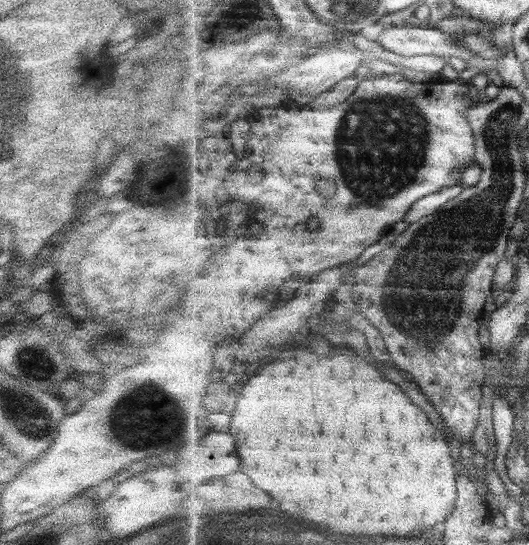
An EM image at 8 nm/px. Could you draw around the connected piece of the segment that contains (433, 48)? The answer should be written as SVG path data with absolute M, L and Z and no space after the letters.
M395 27L383 29L379 42L391 52L403 56L441 55L466 60L470 68L499 70L497 59L475 55L463 39L453 39L451 33L435 27Z

